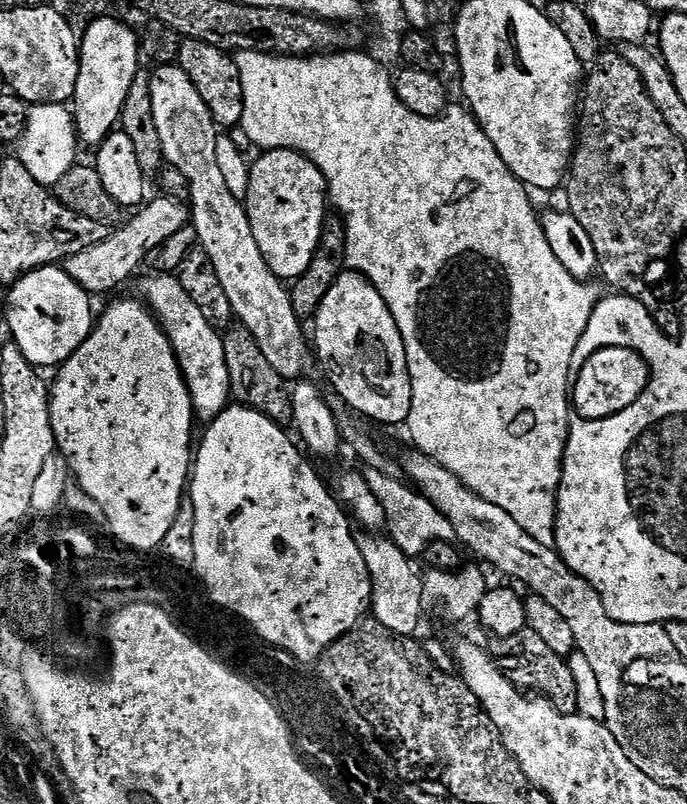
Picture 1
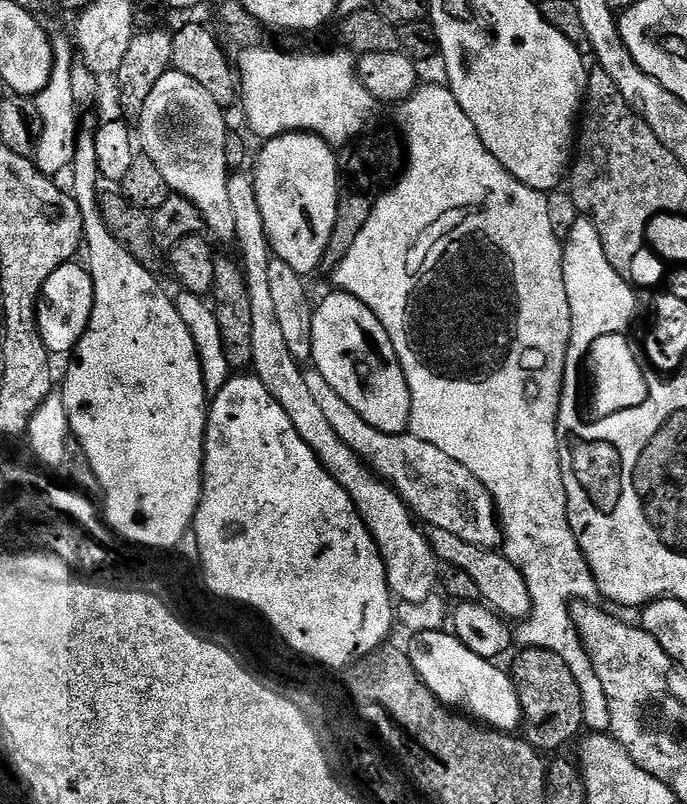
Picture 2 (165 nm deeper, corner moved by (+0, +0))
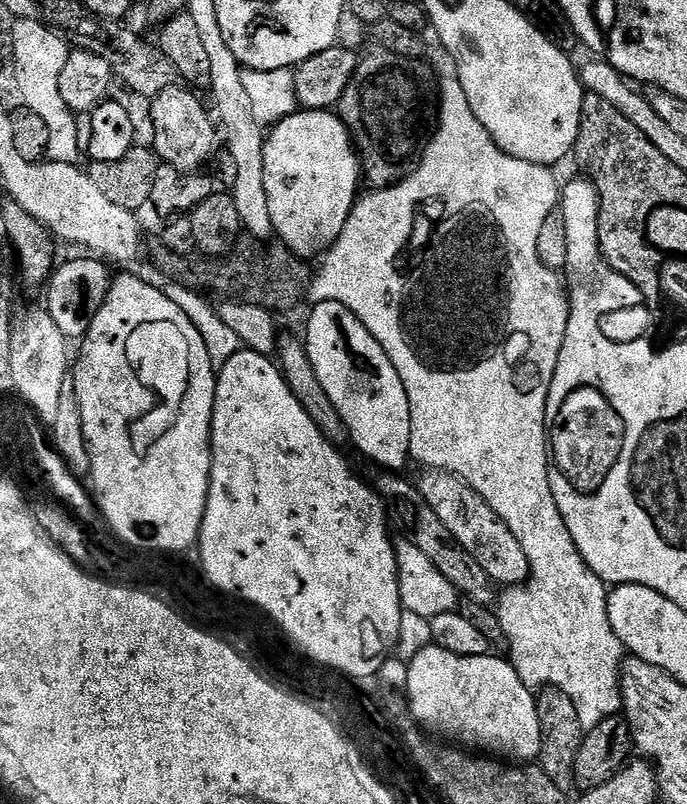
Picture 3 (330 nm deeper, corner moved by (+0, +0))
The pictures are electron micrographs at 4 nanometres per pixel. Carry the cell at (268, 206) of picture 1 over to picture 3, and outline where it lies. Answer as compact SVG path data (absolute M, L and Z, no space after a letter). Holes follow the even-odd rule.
M297 110L284 120L279 120L271 131L267 133L264 142L264 161L266 162L266 199L270 205L270 222L272 223L275 239L283 244L284 247L290 249L299 260L312 262L315 256L316 259L323 257L324 253L334 246L334 242L338 242L338 238L348 221L348 216L356 206L358 193L361 191L359 188L362 188L360 157L356 155L356 150L352 147L352 136L348 133L348 127L341 122L339 115L335 111L310 112Z

